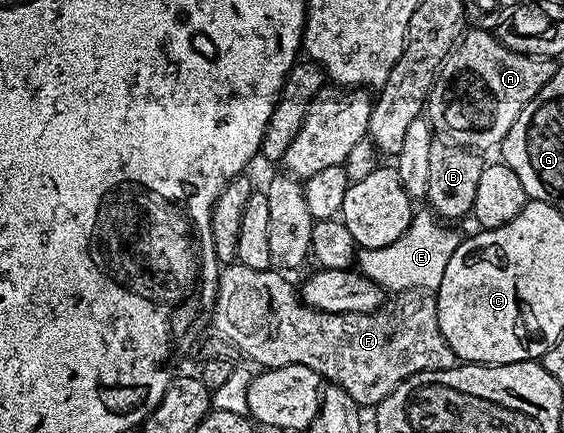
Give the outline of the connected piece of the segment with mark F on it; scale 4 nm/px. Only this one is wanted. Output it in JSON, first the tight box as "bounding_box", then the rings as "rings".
{"bounding_box":[212,263,456,407],"rings":[[[237,263],[227,264],[218,274],[218,294],[212,310],[213,332],[234,344],[243,358],[255,361],[263,370],[303,364],[322,379],[348,391],[360,407],[377,407],[412,375],[454,368],[456,358],[440,331],[438,303],[433,296],[406,295],[395,309],[383,307],[376,313],[321,313],[302,302],[296,285],[286,277],[289,276],[273,267],[252,271],[252,267]]]}

